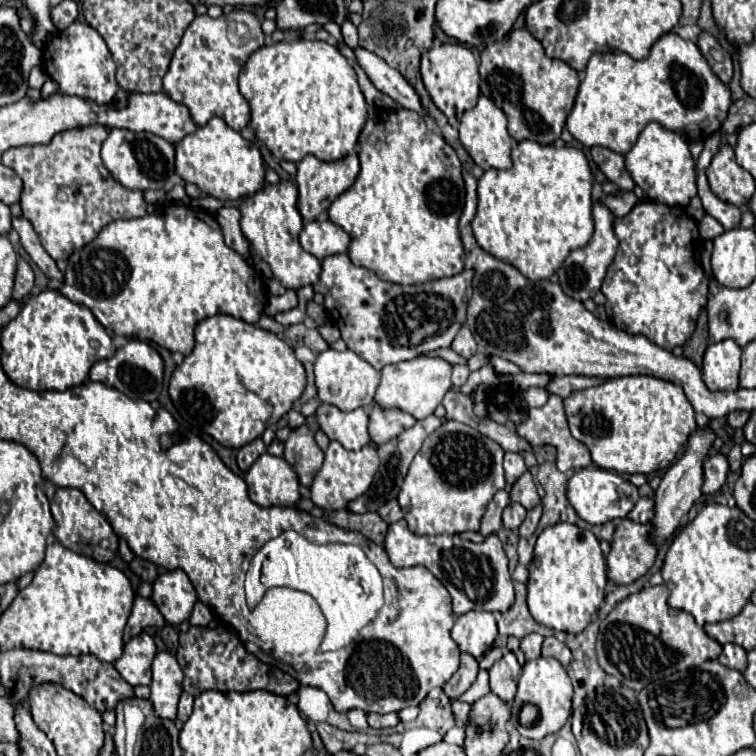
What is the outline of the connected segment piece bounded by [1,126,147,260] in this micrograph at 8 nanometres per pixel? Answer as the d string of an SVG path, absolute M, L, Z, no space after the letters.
M87 126L85 130L67 130L65 134L57 134L49 146L21 146L17 150L7 150L3 154L3 164L17 172L23 180L21 192L21 208L23 216L29 218L37 236L53 260L67 260L71 252L89 244L103 226L119 218L139 218L147 214L147 202L143 200L141 190L129 190L121 186L111 172L105 168L101 160L101 144L107 138L107 130L103 126Z

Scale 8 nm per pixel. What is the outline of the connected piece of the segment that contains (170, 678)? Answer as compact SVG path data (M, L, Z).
M157 652L153 660L153 682L151 682L151 696L153 708L157 710L159 718L177 718L177 702L181 696L181 682L183 670L171 652Z

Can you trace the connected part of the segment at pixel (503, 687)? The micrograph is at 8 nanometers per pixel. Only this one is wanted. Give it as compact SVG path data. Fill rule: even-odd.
M513 652L505 654L501 660L497 660L497 662L489 668L491 692L497 694L503 702L511 704L511 702L515 700L519 674L521 674L521 666L519 666L515 654L513 654Z

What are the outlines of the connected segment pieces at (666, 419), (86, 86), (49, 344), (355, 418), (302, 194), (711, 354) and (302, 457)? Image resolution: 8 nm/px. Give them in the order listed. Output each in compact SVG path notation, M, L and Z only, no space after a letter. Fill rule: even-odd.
M617 376L609 378L593 388L577 390L563 400L569 430L573 438L583 442L591 450L591 458L597 466L619 474L655 474L667 470L677 454L683 450L689 434L697 428L695 410L687 400L681 386L655 376Z
M73 22L61 32L55 32L43 50L43 66L47 74L59 84L59 90L69 96L91 98L97 104L107 104L115 98L119 86L115 80L115 62L105 40L85 22Z
M43 290L33 296L1 332L5 374L21 388L29 390L67 390L87 380L89 368L103 358L115 354L115 346L93 316L93 312L77 302L71 302L57 290Z
M321 404L315 412L321 430L331 438L341 442L347 450L361 450L371 444L369 438L369 414L365 408L351 412L341 412L337 406Z
M349 154L349 156L345 156L341 160L333 160L333 162L323 162L315 156L305 156L297 164L297 188L299 188L297 210L301 212L303 222L313 222L321 212L327 212L331 202L355 182L357 174L359 174L357 154Z
M721 340L707 348L703 360L703 380L709 390L739 388L741 346L735 340Z
M307 424L291 430L283 456L299 476L301 486L309 488L323 464L323 452L315 442L315 432Z

